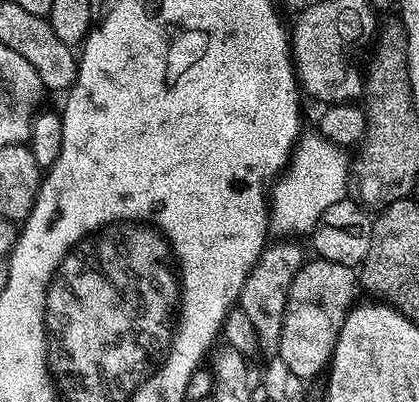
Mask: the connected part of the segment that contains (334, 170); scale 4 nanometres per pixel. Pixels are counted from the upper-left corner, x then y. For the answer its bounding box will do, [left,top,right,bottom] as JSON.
[272,135,352,235]

